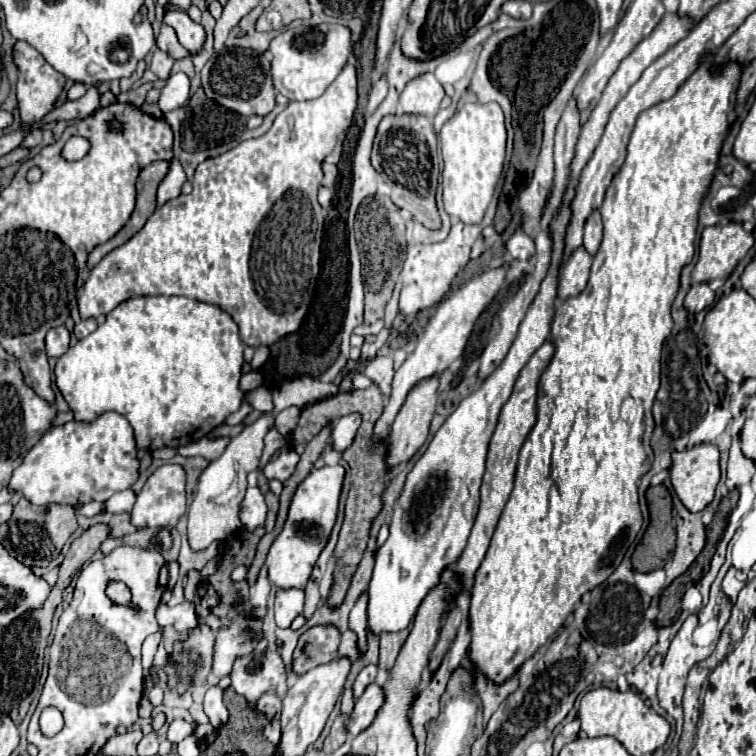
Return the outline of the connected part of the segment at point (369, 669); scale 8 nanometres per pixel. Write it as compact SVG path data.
M366 665L366 667L358 673L358 677L356 677L356 681L354 681L354 699L358 699L358 697L362 695L362 691L364 691L374 679L376 679L376 665Z

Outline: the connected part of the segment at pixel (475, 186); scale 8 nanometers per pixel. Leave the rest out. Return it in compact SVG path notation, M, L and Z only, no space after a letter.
M494 101L462 105L454 117L444 123L440 141L444 157L444 209L450 217L464 223L480 223L504 169L506 127L502 107Z

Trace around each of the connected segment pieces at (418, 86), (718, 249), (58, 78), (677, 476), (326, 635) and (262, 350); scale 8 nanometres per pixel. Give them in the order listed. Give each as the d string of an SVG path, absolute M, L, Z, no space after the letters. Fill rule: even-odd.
M426 73L406 85L400 95L400 113L424 115L434 119L440 109L440 101L444 97L444 89L432 73Z
M740 223L706 227L700 237L692 281L710 283L712 279L726 279L752 245L752 233L744 231Z
M16 41L14 51L12 51L12 59L20 71L18 75L18 107L20 107L20 117L22 123L28 127L34 121L40 121L48 111L54 109L54 101L58 99L58 95L64 89L66 77L62 73L58 73L32 45L28 45L26 41Z
M702 443L694 445L692 449L686 449L682 453L674 451L672 453L672 467L670 467L670 479L676 495L684 503L684 507L692 513L702 511L712 499L714 499L714 489L720 481L720 452L716 445L712 443Z
M334 627L308 629L294 651L294 673L302 675L316 665L330 661L340 645L340 633Z
M260 346L255 348L253 359L250 362L251 369L253 371L260 369L268 359L269 355L270 349L267 346Z

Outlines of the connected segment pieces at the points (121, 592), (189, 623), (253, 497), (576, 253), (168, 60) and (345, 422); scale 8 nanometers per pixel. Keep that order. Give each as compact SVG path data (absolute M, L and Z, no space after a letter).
M108 581L108 585L106 585L106 595L108 595L110 601L114 601L116 605L130 605L130 589L126 587L126 583Z
M184 601L176 607L168 607L162 603L158 609L158 617L162 625L174 625L174 629L180 633L192 633L198 627L198 615L194 611L194 603L190 601Z
M248 487L246 497L240 505L240 521L248 531L254 531L260 527L266 519L266 503L258 487Z
M584 247L572 251L572 255L566 259L564 269L560 273L560 285L558 285L560 301L566 301L568 297L582 293L590 277L590 265L592 265L592 255L586 253Z
M160 49L154 51L150 69L156 73L156 77L166 79L166 77L170 75L170 71L172 71L172 65L174 65L174 59L172 59L168 53L164 53L164 51L160 51Z
M352 413L352 415L340 417L340 419L332 425L330 447L336 449L338 453L346 451L346 449L352 445L358 427L360 427L360 415L358 415L358 413Z

